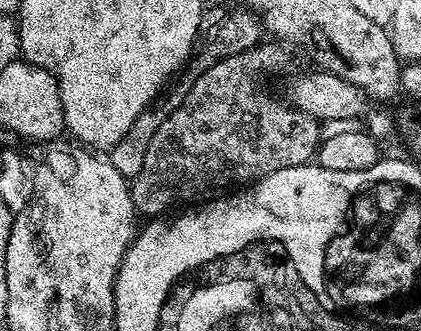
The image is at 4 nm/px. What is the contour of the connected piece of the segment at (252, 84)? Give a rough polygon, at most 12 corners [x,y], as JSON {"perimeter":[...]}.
{"perimeter":[[283,44],[216,61],[131,178],[156,219],[306,165],[321,122],[268,90]]}

